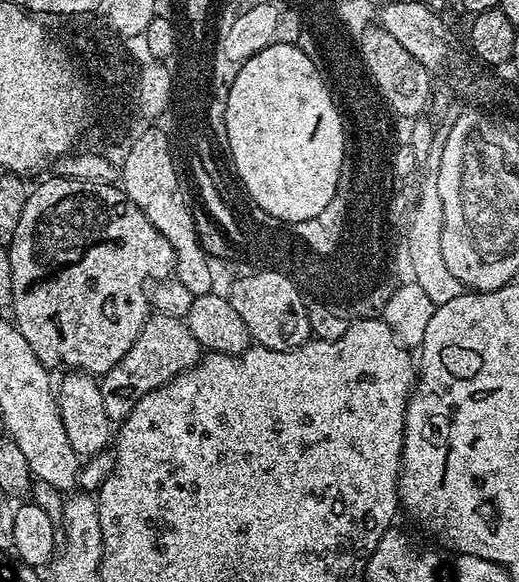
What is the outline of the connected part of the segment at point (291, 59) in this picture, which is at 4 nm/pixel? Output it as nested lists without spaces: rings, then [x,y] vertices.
[[[282,42],[257,52],[257,56],[249,59],[245,64],[245,68],[241,68],[241,72],[237,72],[237,80],[233,80],[233,84],[229,88],[229,100],[225,108],[229,155],[231,154],[232,160],[235,161],[235,170],[239,173],[239,178],[243,181],[243,186],[247,189],[248,196],[268,214],[265,214],[268,219],[281,222],[297,222],[317,217],[319,213],[325,212],[326,205],[333,200],[334,194],[337,192],[337,152],[339,151],[339,141],[337,140],[335,110],[327,102],[328,92],[329,88],[326,87],[326,82],[322,78],[322,71],[319,70],[318,66],[315,66],[313,60],[301,48],[283,44]]]

